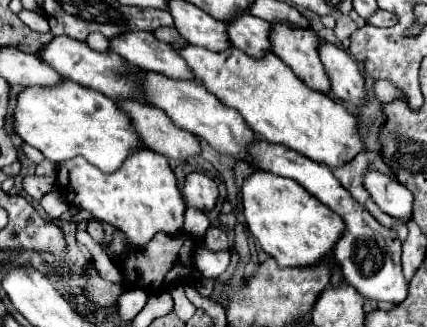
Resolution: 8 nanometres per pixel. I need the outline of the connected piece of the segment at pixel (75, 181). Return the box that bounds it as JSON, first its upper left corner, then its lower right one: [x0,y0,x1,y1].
[57,151,187,249]

